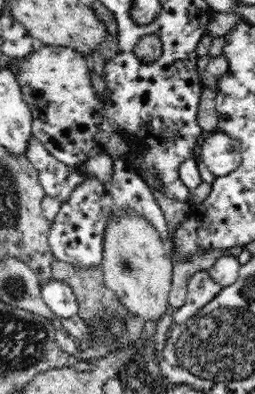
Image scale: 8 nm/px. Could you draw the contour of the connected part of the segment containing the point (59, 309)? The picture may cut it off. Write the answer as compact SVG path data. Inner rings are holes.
M56 280L41 285L43 301L50 307L54 315L67 319L78 314L79 304L69 285Z

